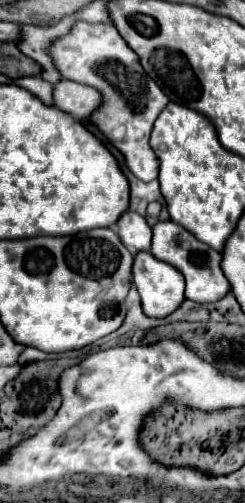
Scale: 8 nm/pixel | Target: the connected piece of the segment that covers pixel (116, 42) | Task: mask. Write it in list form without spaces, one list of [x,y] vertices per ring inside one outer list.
[[[77,22],[69,36],[63,36],[51,46],[51,56],[63,78],[89,84],[103,94],[103,104],[91,116],[91,122],[95,122],[109,142],[123,152],[129,170],[139,180],[155,180],[159,174],[159,158],[149,146],[149,136],[155,118],[167,106],[169,98],[145,74],[137,54],[121,38],[117,28],[111,24]]]

